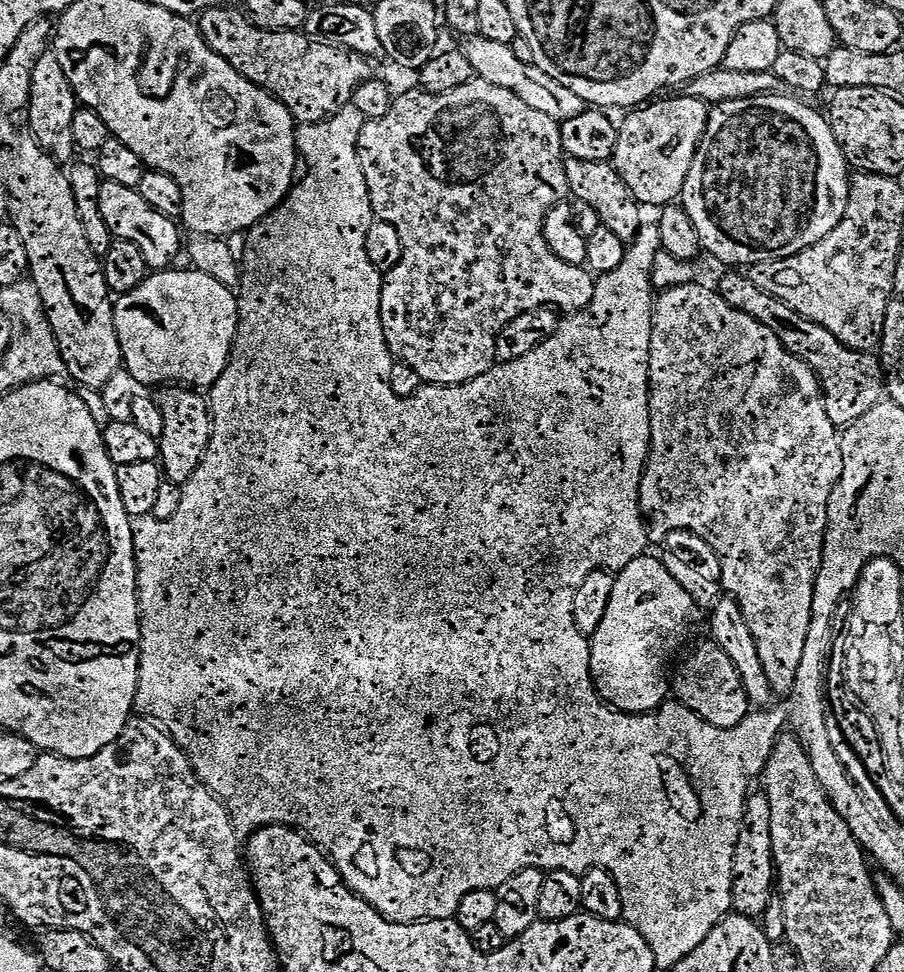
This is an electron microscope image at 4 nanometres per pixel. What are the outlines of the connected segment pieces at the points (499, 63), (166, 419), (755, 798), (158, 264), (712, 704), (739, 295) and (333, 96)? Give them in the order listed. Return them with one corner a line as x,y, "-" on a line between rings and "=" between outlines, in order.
479,34
471,37
467,44
467,57
472,64
473,73
479,79
481,76
484,80
480,80
488,84
509,88
514,94
518,94
518,98
522,98
522,102
526,102
526,106
534,106
534,110
542,110
542,114
550,114
550,118
561,122
589,111
590,105
582,98
578,98
574,90
566,90
562,82
554,82
554,78
542,74
533,65
518,62
518,58
514,58
512,45
490,42
=
168,386
161,396
155,397
155,402
160,407
164,429
158,437
160,445
159,463
162,465
163,475
175,486
183,486
198,470
204,461
208,443
212,437
212,413
207,399
204,400
199,391
189,390
184,386
=
763,790
751,793
746,802
742,826
738,830
738,842
734,850
732,871
732,906
735,915
760,918
774,900
776,884
776,859
772,853
770,838
770,802
=
104,180
98,194
98,206
102,210
102,219
106,221
106,226
110,226
113,237
138,246
142,258
146,258
149,269
163,270
173,267
172,259
182,252
181,229
177,221
158,214
158,210
154,210
154,206
150,206
150,202
142,198
139,190
130,186
118,186
118,182
=
715,642
707,643
698,645
692,657
677,672
675,669
670,680
670,692
679,703
710,722
710,726
733,728
748,717
748,695
734,662
730,662
730,654
723,652
=
740,270
725,272
728,273
721,278
720,284
718,283
722,299
734,310
742,310
750,314
750,318
762,322
766,330
774,330
774,334
778,334
778,342
782,342
784,349
815,372
824,393
824,405
830,422
837,426
850,425
882,400
886,392
886,377
879,359
872,352
855,352
842,342
838,342
838,338
834,338
830,330
802,318
802,314
778,302
778,298
758,290
751,275
744,273
743,276
740,273
743,271
=
235,7
207,8
199,13
198,27
202,38
210,46
210,50
214,50
214,54
226,58
226,62
230,62
230,66
234,66
238,74
242,74
247,80
280,100
286,106
286,110
290,110
292,119
300,126
321,124
331,116
337,115
339,110
347,109
351,105
354,90
358,90
358,86
362,86
362,82
366,82
373,75
372,68
368,65
371,64
369,57
322,44
300,30
267,32
266,29
252,23
243,11

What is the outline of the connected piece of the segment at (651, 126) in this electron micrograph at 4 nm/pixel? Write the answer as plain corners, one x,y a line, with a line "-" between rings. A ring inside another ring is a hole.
676,94
673,100
660,98
655,102
649,102
635,110
629,111
628,116
619,125
618,146
614,157
614,167
617,174
624,179
626,186
632,192
632,196
641,205
656,204
655,206
667,206
677,199
684,191
684,183
690,174
690,166
694,162
696,148
708,125
709,105
704,104
698,98
690,98
687,94

